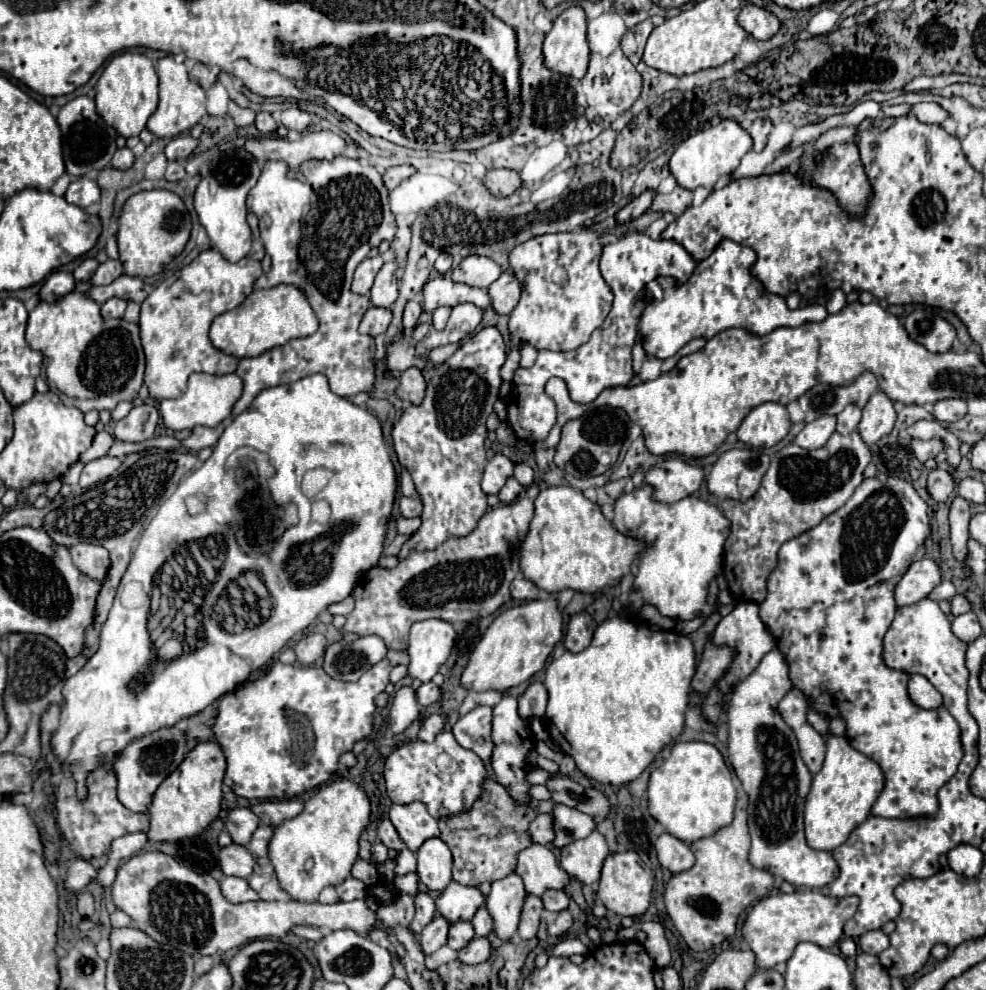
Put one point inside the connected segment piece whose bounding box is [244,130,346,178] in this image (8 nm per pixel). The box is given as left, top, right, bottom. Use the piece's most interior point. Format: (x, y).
(324, 145)

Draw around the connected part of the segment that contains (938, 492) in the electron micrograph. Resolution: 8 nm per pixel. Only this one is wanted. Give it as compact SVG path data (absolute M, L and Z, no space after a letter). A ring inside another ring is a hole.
M935 468L928 474L928 494L936 502L946 502L954 490L955 480L950 471Z

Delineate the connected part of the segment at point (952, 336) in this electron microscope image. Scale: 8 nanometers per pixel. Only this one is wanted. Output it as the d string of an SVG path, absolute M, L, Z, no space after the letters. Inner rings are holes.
M920 306L912 314L908 314L904 328L914 342L922 344L934 354L948 352L956 340L956 330L946 320L942 320L932 308L926 306Z

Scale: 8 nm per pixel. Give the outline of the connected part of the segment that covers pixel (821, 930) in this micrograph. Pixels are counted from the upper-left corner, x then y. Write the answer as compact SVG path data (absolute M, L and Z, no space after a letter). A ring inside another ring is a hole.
M802 890L792 894L770 894L756 902L756 906L748 912L744 926L742 926L742 938L748 944L748 948L756 956L756 966L760 970L774 968L780 962L786 962L796 944L800 942L812 942L820 948L834 948L838 940L842 938L844 922L854 916L858 908L856 896L846 898L828 898L822 896L820 890Z

